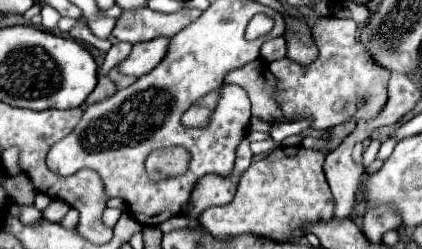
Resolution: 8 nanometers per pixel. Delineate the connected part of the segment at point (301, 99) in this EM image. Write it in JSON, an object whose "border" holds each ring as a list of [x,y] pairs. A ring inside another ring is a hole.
{"border":[[[324,17],[320,21],[308,19],[308,23],[312,25],[312,37],[320,51],[318,59],[310,67],[300,67],[290,59],[278,59],[270,63],[270,71],[278,79],[276,99],[284,115],[292,121],[312,117],[314,129],[332,129],[350,119],[354,123],[360,119],[374,119],[388,101],[390,71],[380,67],[366,47],[356,41],[356,21]]]}

